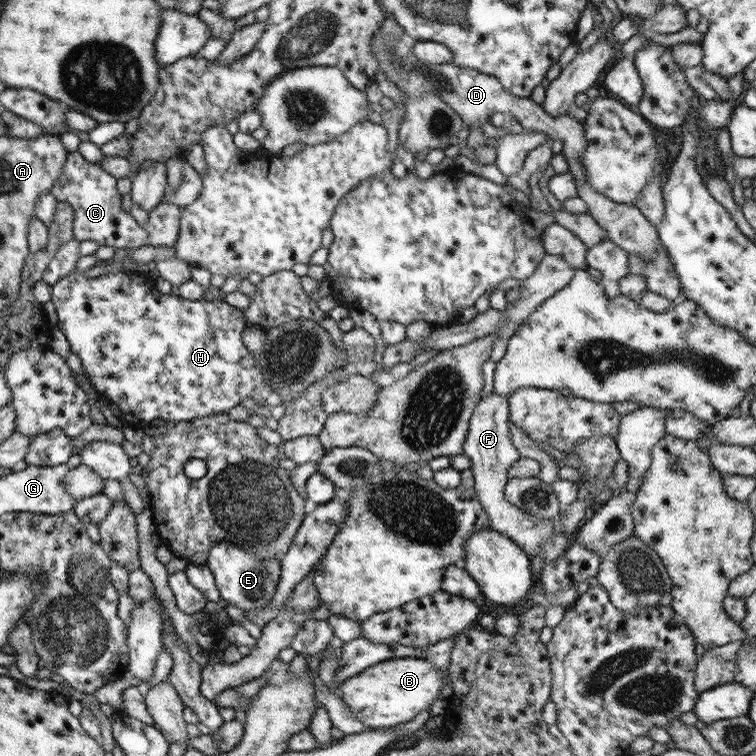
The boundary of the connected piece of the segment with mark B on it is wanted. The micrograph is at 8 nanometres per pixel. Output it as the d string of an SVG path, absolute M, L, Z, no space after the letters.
M402 657L377 662L345 679L338 696L367 728L389 729L423 712L439 697L442 688L444 676L435 665L423 658Z

